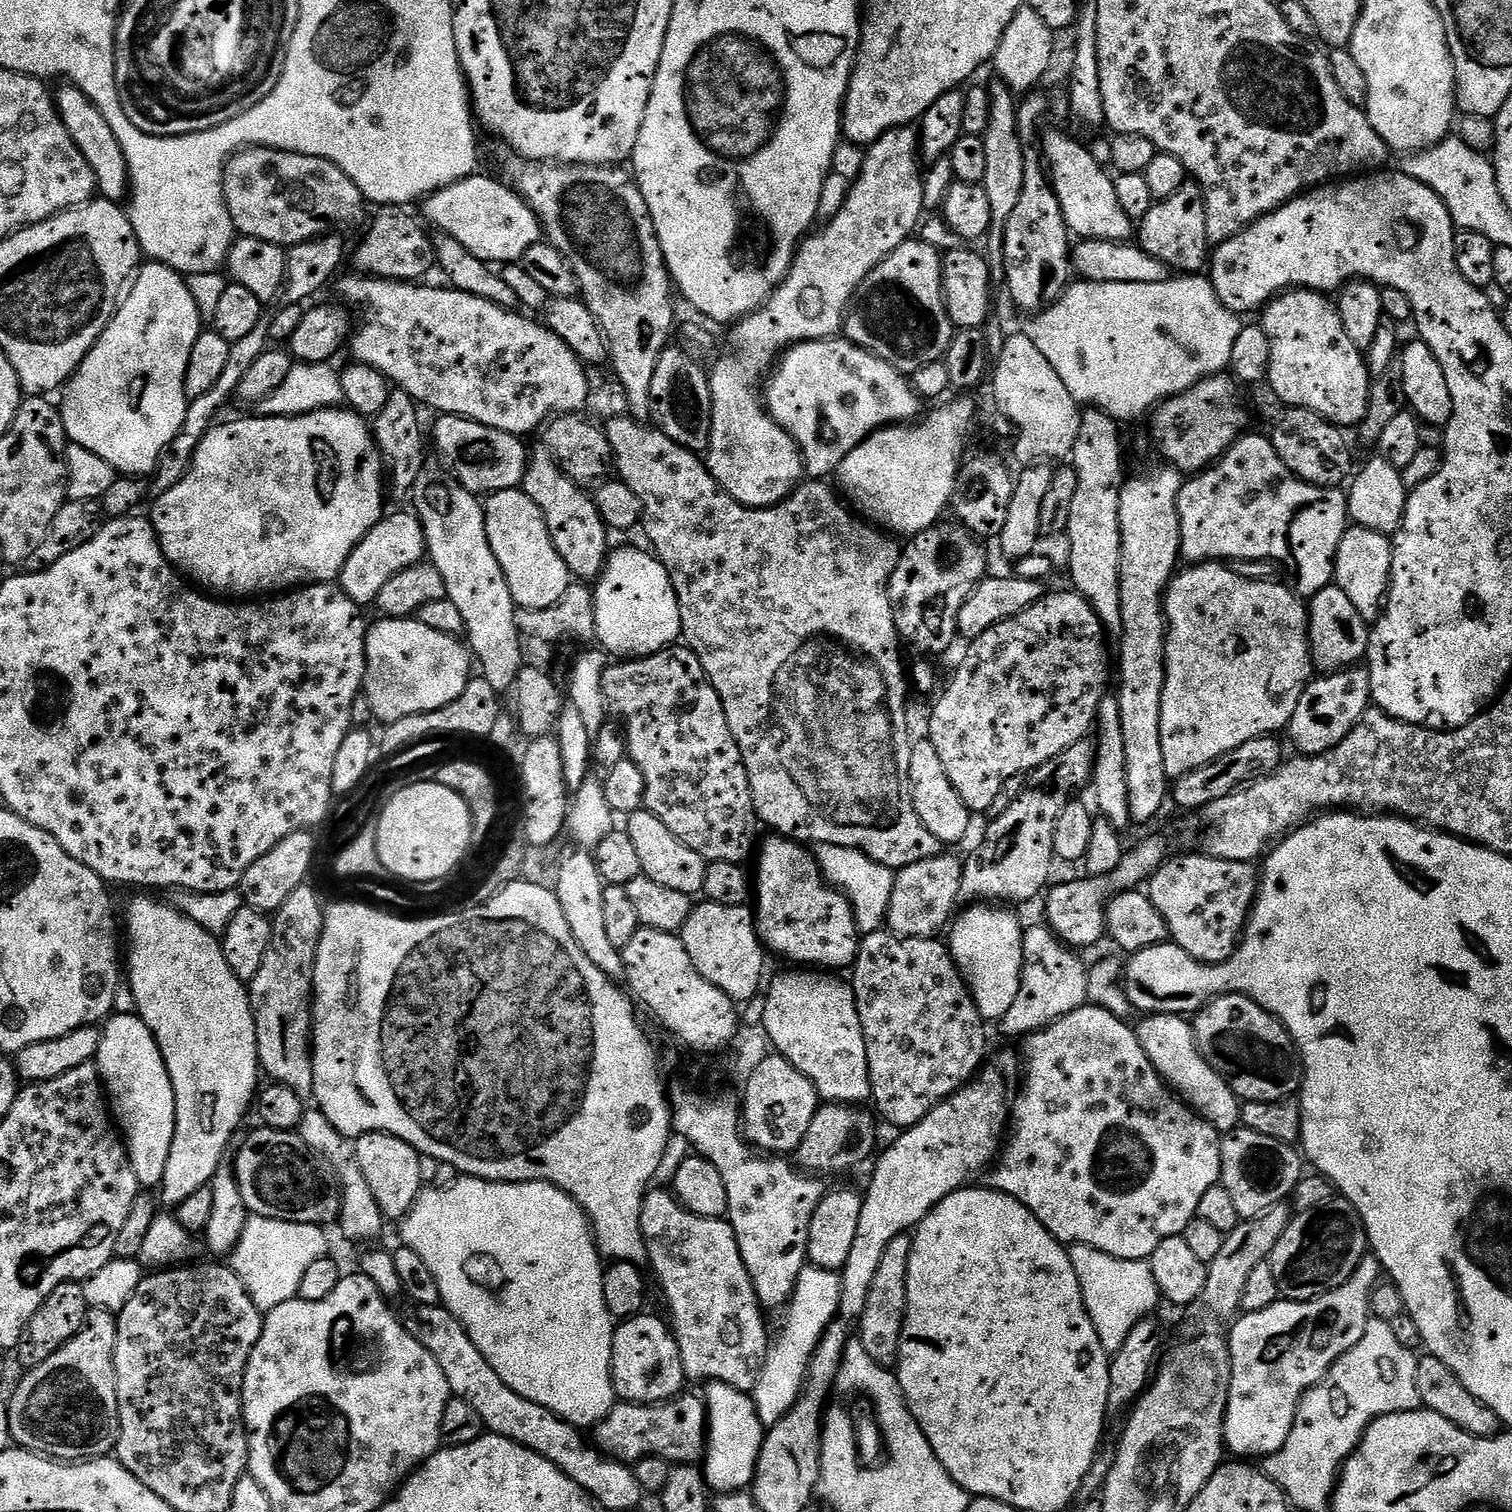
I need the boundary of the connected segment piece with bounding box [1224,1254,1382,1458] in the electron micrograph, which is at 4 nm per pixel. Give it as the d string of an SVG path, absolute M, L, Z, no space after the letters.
M1365 1254L1352 1277L1334 1291L1314 1300L1281 1298L1266 1306L1266 1310L1241 1315L1231 1325L1232 1336L1227 1341L1232 1377L1224 1419L1224 1446L1236 1455L1233 1457L1263 1458L1282 1450L1286 1438L1290 1438L1300 1399L1314 1385L1321 1384L1332 1363L1366 1334L1372 1310L1370 1294L1381 1279L1380 1260Z

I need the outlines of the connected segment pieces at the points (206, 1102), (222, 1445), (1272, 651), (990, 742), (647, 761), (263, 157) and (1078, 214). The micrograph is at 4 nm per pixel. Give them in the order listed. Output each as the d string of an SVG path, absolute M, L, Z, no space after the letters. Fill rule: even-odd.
M136 894L128 904L128 956L126 952L126 987L132 991L132 997L136 1003L136 1012L146 1026L155 1034L158 1046L162 1050L162 1058L166 1062L166 1070L170 1074L170 1082L174 1086L174 1098L176 1099L176 1125L174 1126L174 1142L170 1146L170 1158L166 1158L166 1174L162 1185L164 1200L171 1206L179 1206L190 1194L194 1194L200 1188L211 1185L212 1175L225 1163L224 1151L232 1140L232 1135L240 1128L244 1115L250 1112L258 1095L258 1085L262 1080L262 1069L258 1058L258 1046L256 1045L256 1023L252 1013L252 1004L248 1000L248 989L245 981L239 980L226 966L224 949L221 941L213 933L207 932L198 922L194 922L189 916L185 916L179 908L171 903L163 904L160 900L151 900L151 895Z
M212 1262L216 1264L204 1264L201 1268L192 1268L196 1266L177 1266L167 1270L156 1270L151 1274L145 1275L140 1285L134 1290L133 1296L125 1304L125 1308L116 1316L116 1345L114 1346L114 1366L116 1367L116 1389L118 1390L118 1418L120 1419L120 1437L116 1443L114 1453L115 1459L119 1460L122 1466L126 1466L126 1470L130 1470L130 1474L134 1474L134 1478L138 1478L138 1482L142 1482L142 1486L146 1486L150 1490L154 1490L154 1494L158 1494L158 1498L162 1498L162 1502L173 1506L179 1504L220 1504L227 1506L230 1498L234 1498L234 1486L238 1486L238 1478L246 1475L248 1467L248 1434L249 1431L244 1427L244 1375L246 1374L246 1366L250 1362L250 1354L254 1350L254 1346L258 1342L258 1338L262 1334L262 1326L264 1325L264 1316L259 1308L254 1306L254 1302L250 1298L250 1294L246 1290L246 1286L238 1278L238 1274L232 1271L231 1267L222 1265L220 1262Z
M1196 562L1188 569L1177 571L1164 593L1164 619L1168 621L1168 633L1164 639L1164 689L1162 690L1162 763L1166 766L1169 778L1185 776L1226 754L1238 750L1242 742L1250 742L1259 736L1272 736L1276 731L1287 729L1290 718L1294 718L1294 709L1298 698L1302 698L1304 688L1313 675L1312 651L1308 645L1308 609L1305 601L1297 596L1291 587L1275 584L1272 580L1255 580L1252 576L1243 576L1235 572L1235 567L1224 562Z
M1075 590L1067 591L1060 592L1057 596L1045 595L1044 599L1034 606L1022 610L1022 614L1018 614L1006 622L998 622L998 626L990 626L990 630L986 630L986 634L971 641L967 645L968 653L965 654L964 661L957 666L952 681L945 686L944 693L942 693L942 688L939 695L935 697L935 699L937 698L936 705L933 706L932 717L928 720L926 738L934 746L934 750L938 750L938 759L942 761L942 766L945 768L951 784L954 785L954 790L958 790L958 798L962 798L962 802L966 802L969 812L973 814L987 813L990 802L994 802L994 798L998 798L998 790L1002 790L1002 786L1006 786L1006 782L1010 782L1010 778L1035 772L1043 764L1050 762L1050 758L1062 754L1062 750L1074 746L1093 731L1098 706L1109 691L1108 648L1104 645L1106 633L1100 624L1098 614L1090 606L1090 602L1086 602Z
M669 646L653 656L624 658L609 663L606 674L602 674L602 698L609 713L624 720L622 739L626 756L636 763L638 770L642 770L642 779L646 782L644 808L647 812L659 818L682 846L690 846L690 850L706 862L743 865L744 859L753 855L758 844L758 821L750 794L750 778L738 742L734 742L734 734L730 734L718 690L714 690L706 670L702 670L702 662L698 662L691 648Z
M249 146L228 159L228 165L224 168L224 201L240 236L258 238L281 246L301 244L333 230L356 228L360 223L365 223L364 195L338 166L329 160L303 156L297 152L279 152L276 148Z
M1047 132L1042 136L1042 160L1058 198L1058 206L1062 206L1062 218L1066 218L1069 233L1080 240L1131 241L1134 222L1126 218L1122 206L1118 206L1113 177L1104 173L1103 166L1074 137L1064 132Z

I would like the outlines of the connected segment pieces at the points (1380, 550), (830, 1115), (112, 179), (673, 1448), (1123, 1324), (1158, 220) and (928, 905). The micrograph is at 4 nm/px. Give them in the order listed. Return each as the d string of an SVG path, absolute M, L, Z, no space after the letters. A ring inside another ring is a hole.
M1359 526L1349 527L1336 555L1335 587L1346 593L1346 598L1354 602L1358 614L1369 622L1379 620L1388 585L1392 583L1392 541L1385 533L1375 532Z
M821 1103L814 1114L814 1122L810 1122L794 1154L797 1165L810 1174L827 1176L844 1172L866 1161L876 1146L877 1121L871 1111L860 1111L864 1110L850 1104Z
M64 86L60 93L57 91L54 99L66 131L69 132L70 138L74 138L74 146L82 150L82 158L86 158L86 162L90 162L90 170L94 170L97 193L105 200L127 201L130 196L130 181L126 154L122 154L118 138L114 138L114 130L110 130L106 118L102 118L98 106L94 106L94 102L90 102L90 98L82 94L82 90L71 86Z
M681 1394L662 1404L617 1403L612 1413L594 1429L595 1447L610 1459L629 1466L647 1456L657 1456L673 1465L699 1465L705 1459L708 1443L708 1412L699 1395L688 1395Z
M1085 1244L1071 1245L1068 1257L1074 1266L1074 1274L1078 1274L1090 1322L1094 1322L1094 1330L1098 1330L1098 1342L1102 1342L1102 1350L1115 1354L1122 1342L1126 1342L1126 1334L1130 1334L1138 1322L1153 1315L1157 1311L1156 1303L1161 1303L1152 1265L1148 1260L1119 1260Z
M1186 183L1182 186L1182 190L1178 190L1178 194L1153 203L1150 214L1146 214L1146 218L1138 221L1138 246L1146 254L1158 258L1158 262L1162 262L1173 273L1200 274L1205 271L1210 260L1210 245L1206 234L1206 202L1199 184Z
M941 854L926 858L926 862L914 862L896 872L894 894L890 894L887 927L898 936L906 938L932 938L949 927L956 904L961 903L963 863L952 856Z

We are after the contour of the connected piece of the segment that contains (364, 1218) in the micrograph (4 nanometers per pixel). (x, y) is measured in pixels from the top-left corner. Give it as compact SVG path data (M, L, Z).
M317 1108L305 1109L302 1122L296 1130L305 1146L332 1169L332 1173L336 1175L336 1181L340 1183L338 1229L340 1228L341 1234L356 1244L364 1244L360 1246L368 1246L379 1241L376 1239L384 1232L386 1217L384 1211L378 1206L378 1198L374 1198L374 1193L362 1174L362 1166L358 1166L356 1140L342 1135Z

